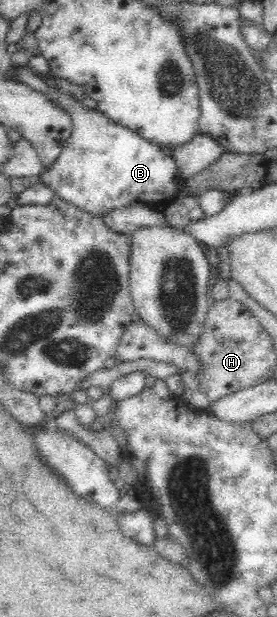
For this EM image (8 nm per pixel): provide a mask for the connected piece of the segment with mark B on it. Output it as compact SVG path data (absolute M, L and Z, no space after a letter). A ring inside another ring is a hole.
M59 94L54 102L72 118L72 133L57 162L40 173L40 183L47 185L55 196L99 217L130 204L165 210L176 201L183 177L167 150L114 123L96 108L75 104L71 95Z

